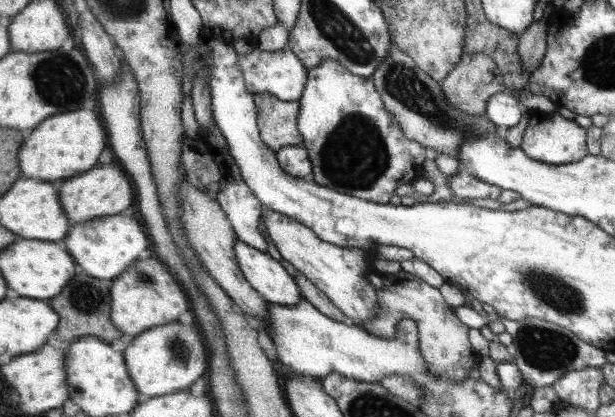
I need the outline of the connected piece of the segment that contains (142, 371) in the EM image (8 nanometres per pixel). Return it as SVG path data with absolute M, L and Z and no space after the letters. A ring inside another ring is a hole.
M171 322L148 329L133 337L124 357L129 374L137 385L137 390L145 397L168 396L175 391L187 389L207 371L207 351L203 345L201 329L185 327L180 322Z

